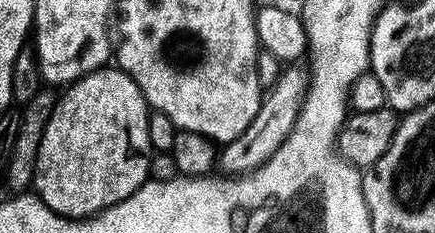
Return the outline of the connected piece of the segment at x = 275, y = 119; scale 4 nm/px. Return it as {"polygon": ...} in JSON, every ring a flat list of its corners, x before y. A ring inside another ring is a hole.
{"polygon":[[297,67,282,68,277,76,277,81,272,89,268,90,261,98,261,106,255,115,255,119,235,140,228,142,220,150,219,168,221,167,225,175,244,175,260,169,261,164,267,161,271,155,287,138,289,132,293,130,293,125,297,121,297,116,302,112,302,105,307,94,307,79,305,83,305,73]]}

